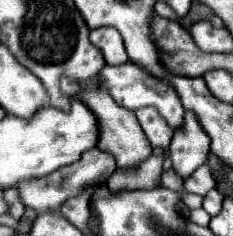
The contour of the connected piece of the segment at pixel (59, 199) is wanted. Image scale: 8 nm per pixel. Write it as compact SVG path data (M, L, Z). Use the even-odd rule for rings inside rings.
M97 147L95 149L89 149L81 155L79 161L67 165L67 167L61 167L41 179L31 179L31 181L23 181L19 183L17 191L21 193L21 201L25 207L31 207L39 213L43 211L59 211L59 207L69 199L69 197L75 197L79 195L79 191L87 185L93 185L93 183L105 183L109 179L109 175L117 169L117 163L115 163L115 157L105 153L105 151L99 151Z

